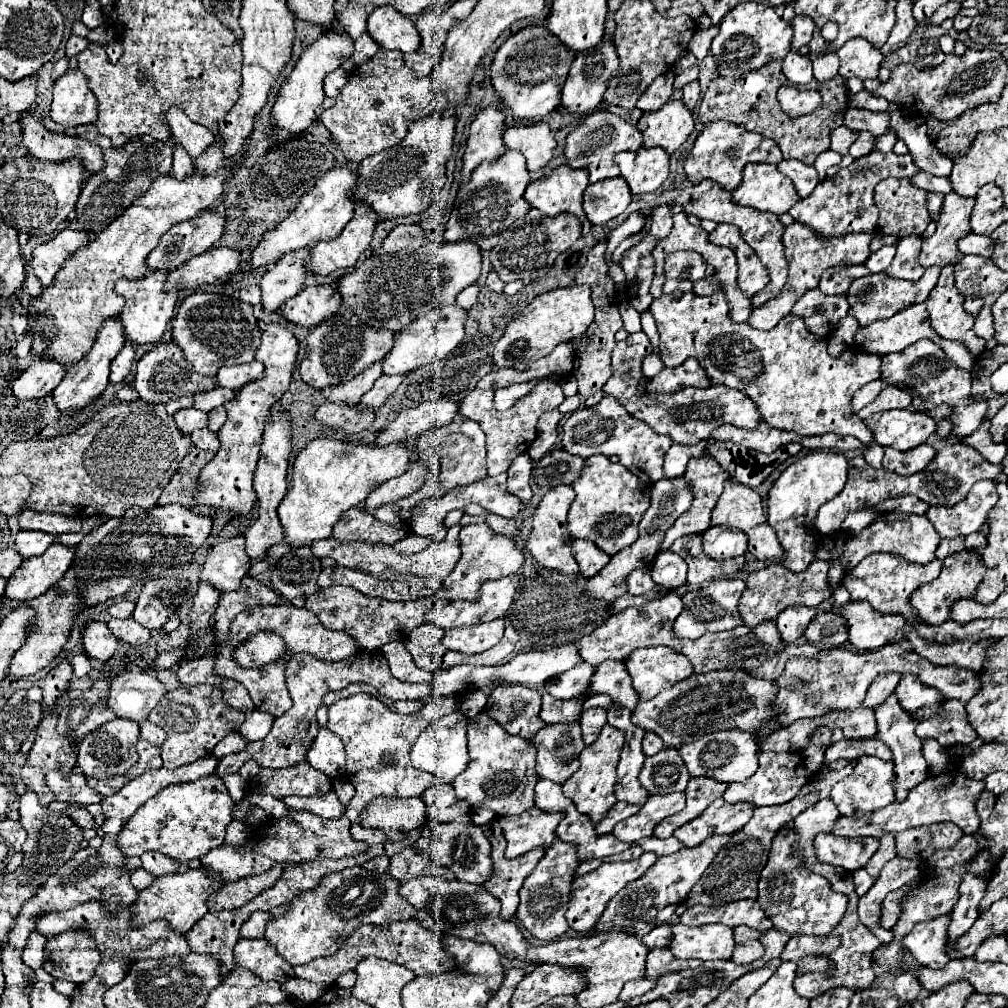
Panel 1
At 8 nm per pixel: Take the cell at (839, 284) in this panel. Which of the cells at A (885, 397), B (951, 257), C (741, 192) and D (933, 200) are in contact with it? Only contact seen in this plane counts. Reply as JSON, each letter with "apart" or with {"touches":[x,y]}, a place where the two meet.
{"A":"apart","B":"apart","C":"apart","D":"apart"}

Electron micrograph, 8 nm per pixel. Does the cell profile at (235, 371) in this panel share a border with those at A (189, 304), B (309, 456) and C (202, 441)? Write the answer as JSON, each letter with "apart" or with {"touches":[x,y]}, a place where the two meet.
{"A":{"touches":[234,364]},"B":"apart","C":"apart"}

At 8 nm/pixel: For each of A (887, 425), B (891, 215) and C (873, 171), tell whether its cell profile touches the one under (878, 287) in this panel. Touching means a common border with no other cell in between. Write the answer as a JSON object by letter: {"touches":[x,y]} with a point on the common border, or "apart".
{"A":"apart","B":"apart","C":"apart"}

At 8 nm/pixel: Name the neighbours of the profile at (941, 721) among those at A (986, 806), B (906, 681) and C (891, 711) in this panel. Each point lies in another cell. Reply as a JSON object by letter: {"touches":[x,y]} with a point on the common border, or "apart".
{"A":"apart","B":{"touches":[934,714]},"C":{"touches":[915,731]}}

